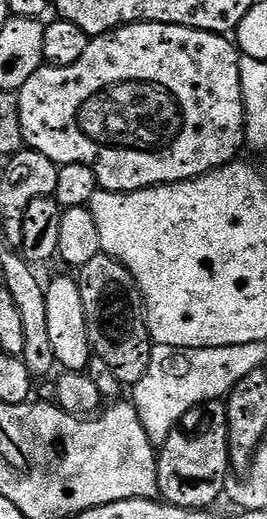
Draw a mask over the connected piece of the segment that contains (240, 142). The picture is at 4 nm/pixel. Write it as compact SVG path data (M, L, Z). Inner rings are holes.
M125 24L103 36L92 36L85 46L85 54L73 62L73 66L52 68L44 66L36 70L33 78L25 82L17 95L21 110L21 130L24 145L32 152L45 154L57 165L84 164L93 170L104 192L136 192L142 188L156 188L158 184L176 184L182 180L195 180L215 168L223 168L244 151L247 134L247 119L241 94L241 53L226 35L217 32L202 32L176 24Z

